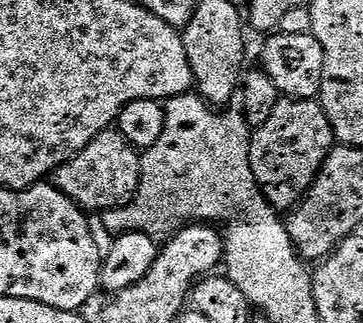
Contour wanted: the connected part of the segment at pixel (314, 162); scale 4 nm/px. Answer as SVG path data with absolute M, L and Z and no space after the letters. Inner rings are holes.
M294 97L278 100L268 123L250 135L252 175L268 204L279 211L290 211L299 205L335 144L328 115L317 100L298 101Z

